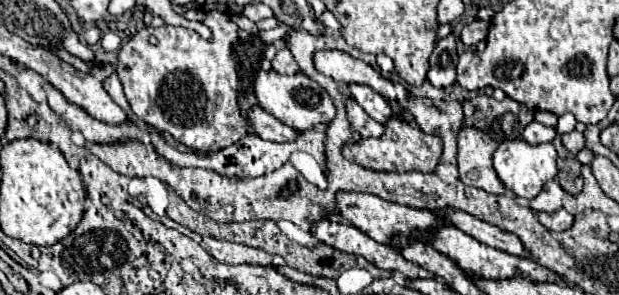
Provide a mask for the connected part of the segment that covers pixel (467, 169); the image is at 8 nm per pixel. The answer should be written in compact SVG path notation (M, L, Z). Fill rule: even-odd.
M463 127L459 131L459 177L465 185L479 187L493 195L505 195L505 185L493 169L493 153L497 141L489 139L475 127Z

